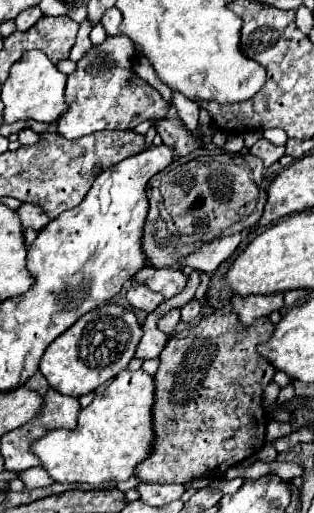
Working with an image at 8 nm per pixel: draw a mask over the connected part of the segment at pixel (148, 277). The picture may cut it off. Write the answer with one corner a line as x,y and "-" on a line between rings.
145,265
143,269
139,269
135,273
135,277
131,277
131,283
137,285
147,285
151,291
163,293
165,299
173,297
175,293
179,293
185,285
187,277
183,275
183,271
175,271
175,269
155,269

